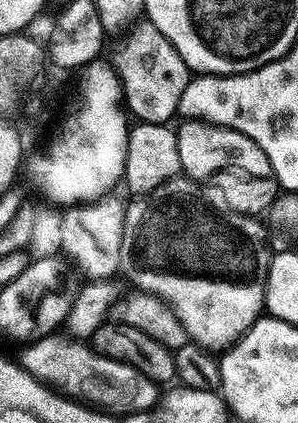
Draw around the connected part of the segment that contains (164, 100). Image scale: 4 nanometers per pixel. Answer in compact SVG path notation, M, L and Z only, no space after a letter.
M148 20L135 21L118 40L118 47L111 52L108 62L117 77L117 82L122 86L125 109L133 117L135 114L138 122L169 123L170 117L178 114L180 96L184 96L184 88L188 88L190 83L192 77L190 67L180 56L180 52L176 52L174 45L164 36L164 32L160 32L160 28L156 28L156 24L152 24Z

